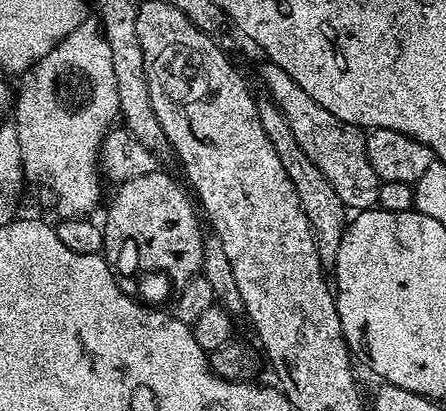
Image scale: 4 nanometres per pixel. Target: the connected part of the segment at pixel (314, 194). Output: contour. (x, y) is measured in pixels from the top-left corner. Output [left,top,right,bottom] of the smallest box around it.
[258,98,348,268]

